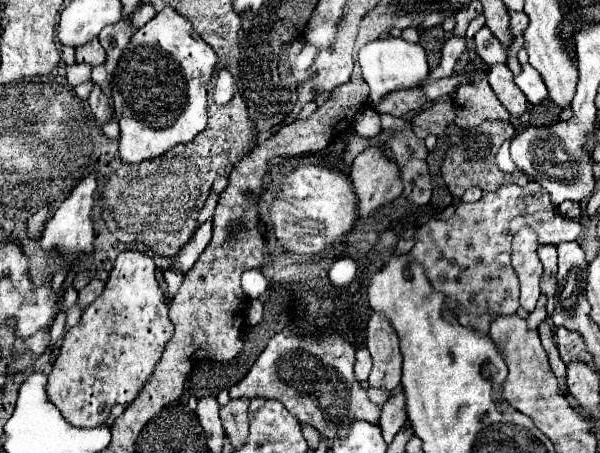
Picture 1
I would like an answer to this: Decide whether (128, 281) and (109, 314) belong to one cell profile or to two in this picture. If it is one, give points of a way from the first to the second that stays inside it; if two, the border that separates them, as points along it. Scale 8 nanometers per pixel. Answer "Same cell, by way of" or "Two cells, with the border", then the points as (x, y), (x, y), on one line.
Same cell, by way of (108, 307)

